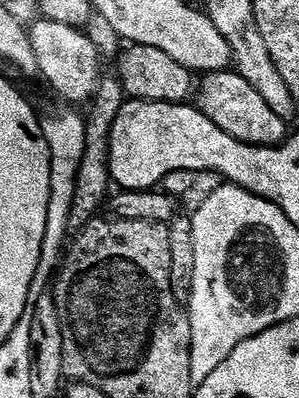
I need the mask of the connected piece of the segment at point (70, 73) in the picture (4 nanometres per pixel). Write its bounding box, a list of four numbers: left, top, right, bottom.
[29,18,101,104]

